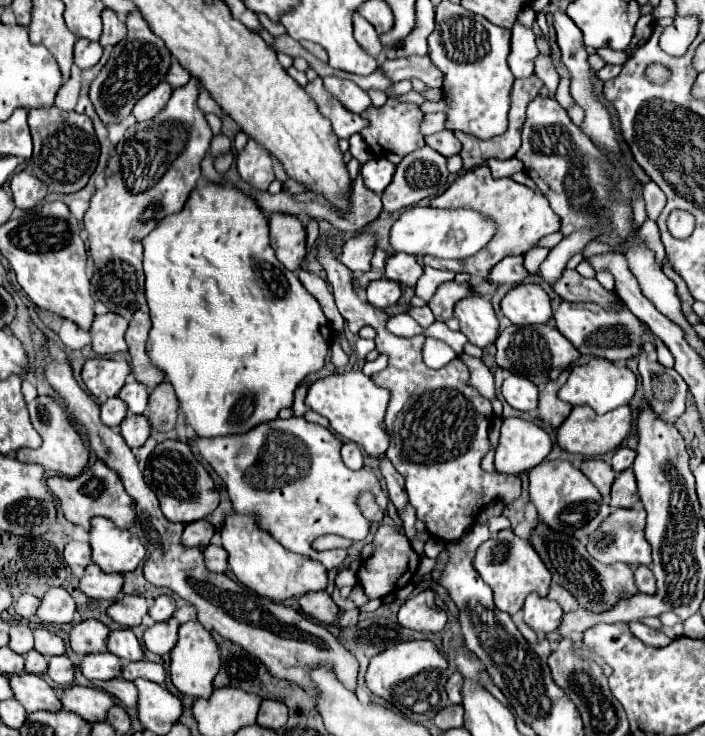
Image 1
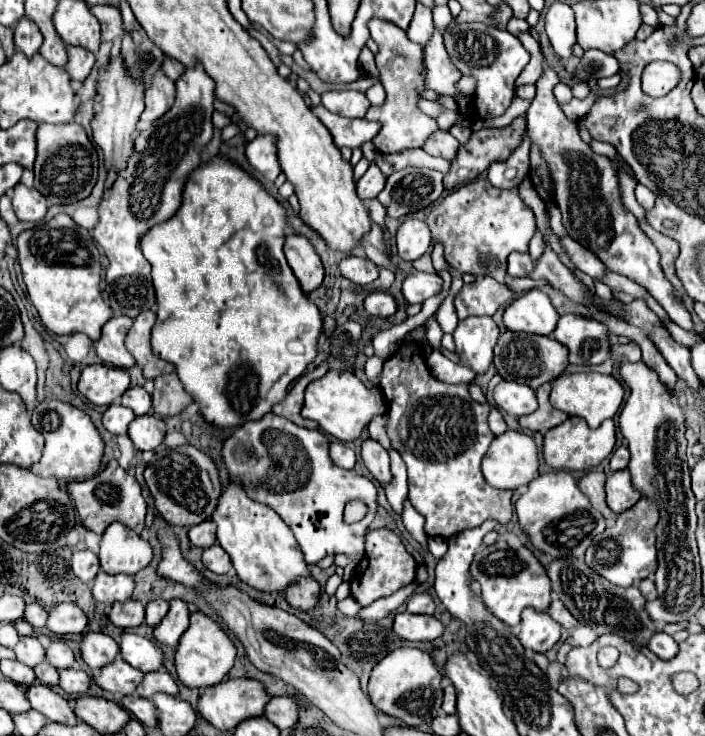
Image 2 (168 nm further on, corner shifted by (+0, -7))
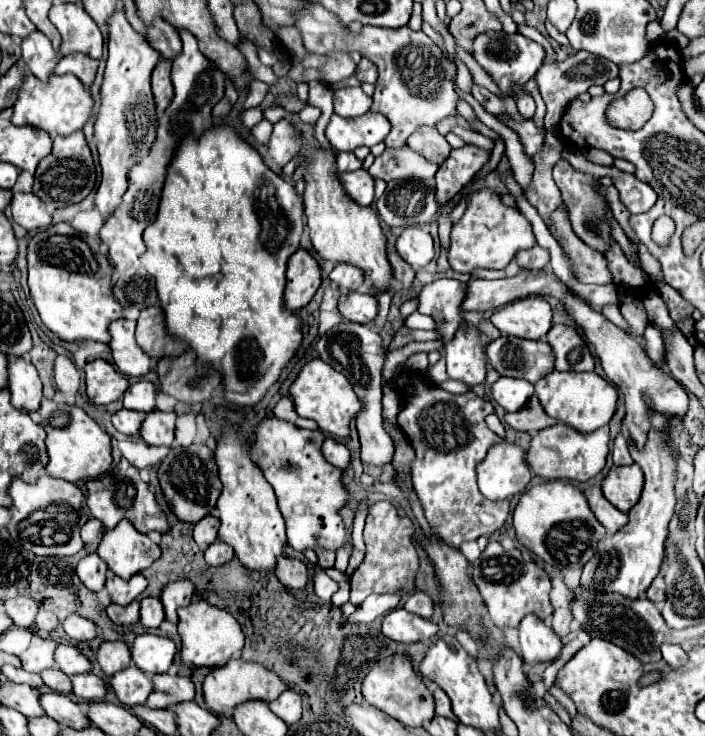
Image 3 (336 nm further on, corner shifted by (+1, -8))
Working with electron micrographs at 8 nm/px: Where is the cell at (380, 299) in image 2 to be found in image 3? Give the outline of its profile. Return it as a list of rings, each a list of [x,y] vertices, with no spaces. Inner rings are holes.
[[[349,292],[347,296],[339,298],[339,312],[345,320],[367,324],[375,320],[379,310],[379,302],[375,296],[367,292]]]

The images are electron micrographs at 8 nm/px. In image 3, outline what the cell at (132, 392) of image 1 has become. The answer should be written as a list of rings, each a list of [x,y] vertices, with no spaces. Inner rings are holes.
[[[139,380],[131,384],[125,392],[123,406],[127,410],[137,410],[137,412],[151,412],[155,408],[155,386],[147,380]]]

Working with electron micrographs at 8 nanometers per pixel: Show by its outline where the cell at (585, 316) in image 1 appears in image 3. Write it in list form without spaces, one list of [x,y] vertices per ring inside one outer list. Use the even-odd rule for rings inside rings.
[[[555,324],[547,334],[547,342],[551,344],[557,358],[555,370],[573,370],[573,372],[593,370],[595,360],[577,328],[567,324]]]

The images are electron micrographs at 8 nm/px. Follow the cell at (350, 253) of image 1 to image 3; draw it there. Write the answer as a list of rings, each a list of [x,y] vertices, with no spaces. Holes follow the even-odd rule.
[[[341,262],[337,264],[331,274],[329,274],[331,282],[335,282],[341,290],[359,290],[365,282],[365,274],[357,270],[355,264],[347,264],[347,262]]]

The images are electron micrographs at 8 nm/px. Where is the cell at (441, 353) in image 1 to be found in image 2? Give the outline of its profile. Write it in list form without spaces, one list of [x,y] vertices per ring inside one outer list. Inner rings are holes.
[[[432,351],[426,359],[426,365],[430,367],[432,375],[438,379],[438,381],[444,381],[444,383],[472,383],[476,373],[472,373],[472,369],[464,367],[464,365],[456,365],[452,363],[450,359],[446,359],[440,351]]]

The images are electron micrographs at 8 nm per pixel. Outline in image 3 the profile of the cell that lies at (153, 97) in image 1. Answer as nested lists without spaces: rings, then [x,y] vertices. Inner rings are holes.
[[[159,60],[151,74],[151,90],[153,90],[153,98],[155,98],[155,108],[159,114],[169,106],[169,102],[173,98],[173,86],[169,80],[169,72],[171,72],[171,62]]]

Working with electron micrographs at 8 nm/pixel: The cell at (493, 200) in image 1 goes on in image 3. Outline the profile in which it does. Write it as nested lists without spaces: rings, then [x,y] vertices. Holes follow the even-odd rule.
[[[489,188],[473,190],[469,192],[467,210],[463,218],[453,224],[451,230],[451,250],[449,250],[449,264],[455,272],[473,272],[477,268],[489,268],[489,270],[501,270],[505,268],[517,250],[527,250],[529,246],[535,246],[535,234],[527,218],[513,206],[505,206]]]

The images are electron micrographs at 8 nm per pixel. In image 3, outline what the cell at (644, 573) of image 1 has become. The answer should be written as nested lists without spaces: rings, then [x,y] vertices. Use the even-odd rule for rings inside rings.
[[[661,574],[655,578],[655,582],[649,586],[649,590],[645,594],[655,604],[661,604],[665,600],[665,582],[663,582],[663,576]]]

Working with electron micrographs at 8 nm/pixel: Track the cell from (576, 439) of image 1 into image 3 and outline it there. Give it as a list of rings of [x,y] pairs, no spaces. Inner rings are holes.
[[[555,424],[551,428],[539,430],[533,436],[531,448],[527,452],[527,464],[543,480],[587,482],[589,478],[597,476],[603,470],[609,452],[607,444],[609,444],[609,426],[603,426],[591,434],[583,434],[567,424]]]

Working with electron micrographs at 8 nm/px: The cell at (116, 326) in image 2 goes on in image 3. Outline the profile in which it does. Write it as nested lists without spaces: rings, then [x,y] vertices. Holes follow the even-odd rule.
[[[115,320],[109,326],[109,348],[111,348],[111,356],[113,362],[117,366],[117,370],[125,376],[145,376],[155,364],[157,360],[153,360],[135,344],[135,322],[133,320]]]

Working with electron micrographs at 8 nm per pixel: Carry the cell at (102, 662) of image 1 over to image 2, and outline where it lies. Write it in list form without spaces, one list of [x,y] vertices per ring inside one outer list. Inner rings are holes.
[[[116,657],[116,661],[102,667],[94,677],[94,681],[104,691],[118,693],[118,695],[134,695],[142,679],[144,679],[144,673],[128,665],[122,657]]]

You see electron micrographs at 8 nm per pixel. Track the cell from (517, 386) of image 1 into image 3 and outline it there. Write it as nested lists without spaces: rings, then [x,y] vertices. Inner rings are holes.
[[[499,378],[491,386],[491,396],[493,400],[505,408],[505,412],[515,412],[521,410],[527,404],[527,398],[531,398],[535,392],[533,384],[515,380],[515,378]]]

